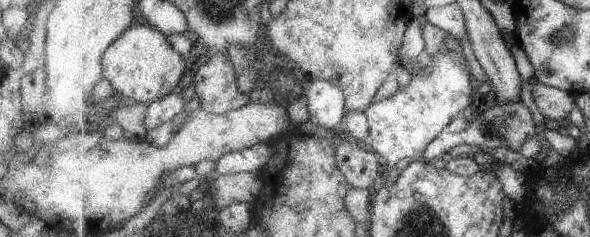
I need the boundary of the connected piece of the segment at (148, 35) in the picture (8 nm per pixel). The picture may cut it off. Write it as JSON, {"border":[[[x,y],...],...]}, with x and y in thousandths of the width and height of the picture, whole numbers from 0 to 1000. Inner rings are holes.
{"border":[[[236,76],[183,207],[175,241],[176,342],[190,388],[207,392],[219,435],[254,443],[305,376],[315,300],[315,232],[305,232],[285,152],[258,101]]]}

